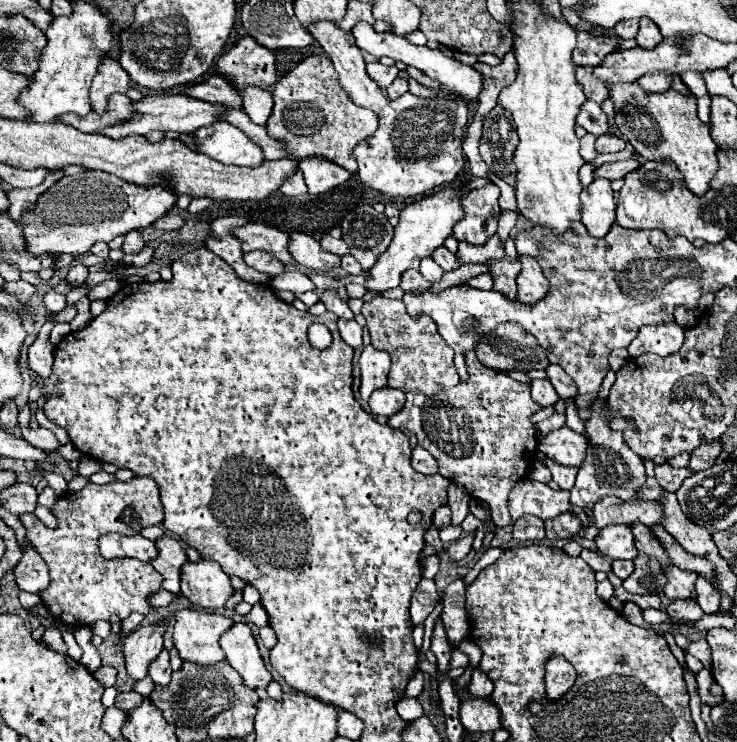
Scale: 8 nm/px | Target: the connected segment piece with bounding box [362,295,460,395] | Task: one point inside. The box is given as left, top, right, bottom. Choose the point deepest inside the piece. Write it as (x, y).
(421, 361)

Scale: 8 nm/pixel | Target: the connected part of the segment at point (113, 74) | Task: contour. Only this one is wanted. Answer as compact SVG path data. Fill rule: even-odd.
M104 57L102 65L96 73L96 77L92 79L92 87L90 87L90 101L92 101L92 109L98 113L104 113L106 109L106 101L112 93L126 93L130 89L130 77L128 73L114 61Z

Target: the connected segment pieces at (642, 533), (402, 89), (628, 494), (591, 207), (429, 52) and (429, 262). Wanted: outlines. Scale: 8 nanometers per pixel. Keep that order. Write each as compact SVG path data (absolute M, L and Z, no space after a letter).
M632 523L632 533L634 533L638 553L646 553L650 557L656 557L656 559L660 559L662 565L672 565L672 559L668 559L668 553L664 551L662 543L652 535L650 525Z
M398 77L388 89L386 89L386 93L388 93L388 97L390 99L398 99L400 95L404 95L408 91L408 81L406 79L402 79L402 77Z
M596 399L590 405L590 411L592 411L592 417L586 421L586 433L588 433L590 447L588 447L588 455L578 471L578 479L572 489L570 503L590 509L604 495L634 499L636 487L642 487L646 481L642 459L624 443L624 437L620 435L620 431L612 431L608 427L608 421L604 417L604 411L608 411L606 401Z
M594 179L580 195L580 221L592 237L604 237L614 223L616 203L608 179Z
M356 23L356 25L352 27L350 35L354 37L354 45L356 45L358 49L362 49L362 51L366 51L366 53L378 57L378 59L384 55L384 57L390 57L390 59L400 61L400 63L404 63L404 65L416 67L416 69L424 71L428 77L436 79L440 85L444 85L448 91L452 91L452 93L458 95L458 97L464 97L464 99L474 101L474 99L478 99L478 95L480 95L480 91L482 91L482 75L480 75L474 67L464 65L464 63L456 61L454 57L444 55L440 49L416 47L416 45L412 45L410 41L406 41L404 37L398 37L398 35L394 35L394 33L378 33L378 31L374 31L374 27L368 25L368 23Z
M424 257L424 259L422 259L422 263L420 263L420 273L422 273L428 281L432 281L432 283L440 281L440 277L444 275L444 271L440 269L440 265L438 265L432 257Z

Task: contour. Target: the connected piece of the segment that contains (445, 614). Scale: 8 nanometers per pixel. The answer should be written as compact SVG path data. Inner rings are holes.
M452 581L442 595L442 613L440 619L446 629L448 643L458 649L460 641L468 635L470 623L466 613L466 599L464 599L464 581Z

